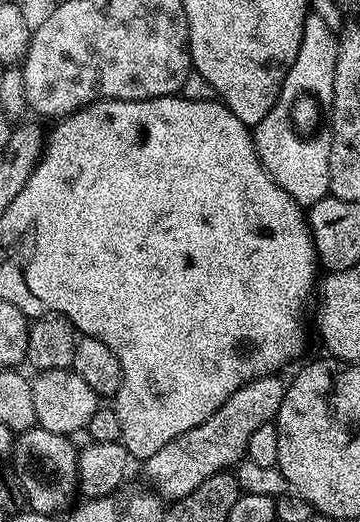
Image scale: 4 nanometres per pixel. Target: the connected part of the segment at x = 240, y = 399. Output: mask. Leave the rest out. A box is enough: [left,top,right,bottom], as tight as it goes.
[145,374,287,501]

